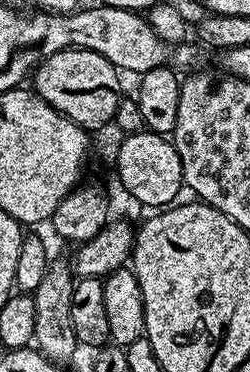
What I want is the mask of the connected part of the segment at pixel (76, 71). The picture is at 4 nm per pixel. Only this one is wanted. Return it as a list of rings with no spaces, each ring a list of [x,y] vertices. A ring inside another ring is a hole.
[[[71,47],[67,51],[56,51],[36,67],[31,76],[32,90],[47,101],[60,115],[66,115],[72,123],[78,123],[90,133],[114,122],[116,110],[123,98],[118,68],[107,57],[94,51]]]

